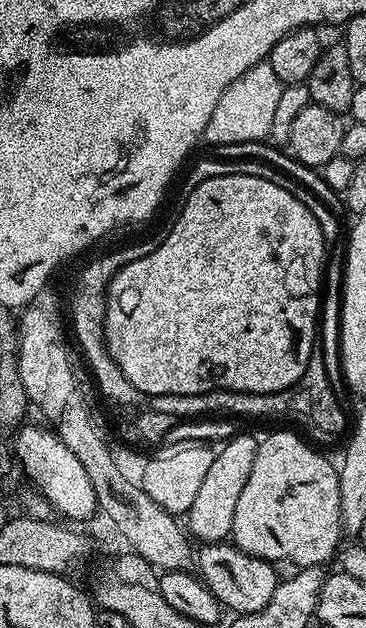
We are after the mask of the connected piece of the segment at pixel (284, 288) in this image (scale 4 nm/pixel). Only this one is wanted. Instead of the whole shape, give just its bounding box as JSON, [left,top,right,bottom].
[104,172,326,396]

